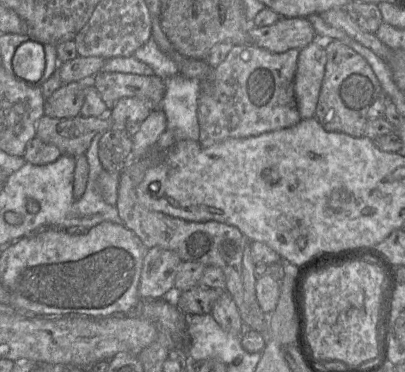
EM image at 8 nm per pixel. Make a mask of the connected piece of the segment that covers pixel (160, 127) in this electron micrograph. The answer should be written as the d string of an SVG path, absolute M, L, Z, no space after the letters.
M154 108L149 116L132 132L132 159L139 159L148 154L167 129L165 113Z

